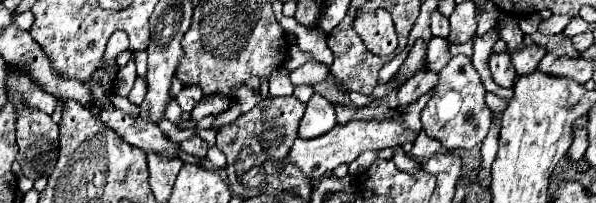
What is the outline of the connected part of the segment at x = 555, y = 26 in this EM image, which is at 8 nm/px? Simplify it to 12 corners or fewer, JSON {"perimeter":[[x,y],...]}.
{"perimeter":[[551,16],[537,28],[539,34],[563,32],[571,16]]}

